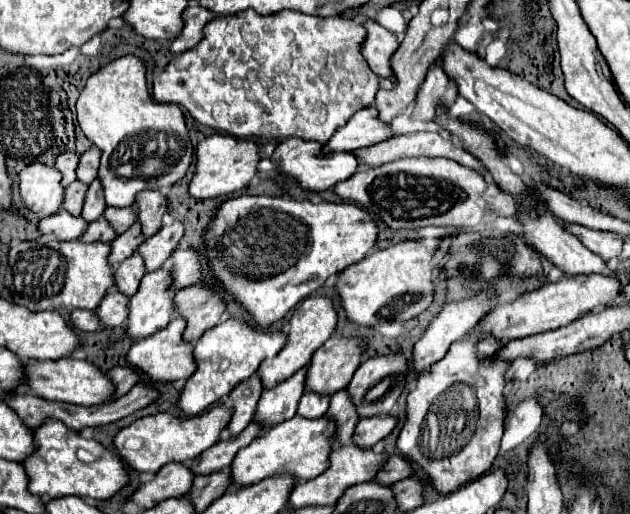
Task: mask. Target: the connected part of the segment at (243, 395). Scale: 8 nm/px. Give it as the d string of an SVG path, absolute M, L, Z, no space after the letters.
M254 373L248 381L240 383L230 393L230 399L234 401L234 415L232 415L232 421L228 425L230 435L242 433L248 427L248 423L254 419L260 391L262 391L262 381L260 381L258 373Z

